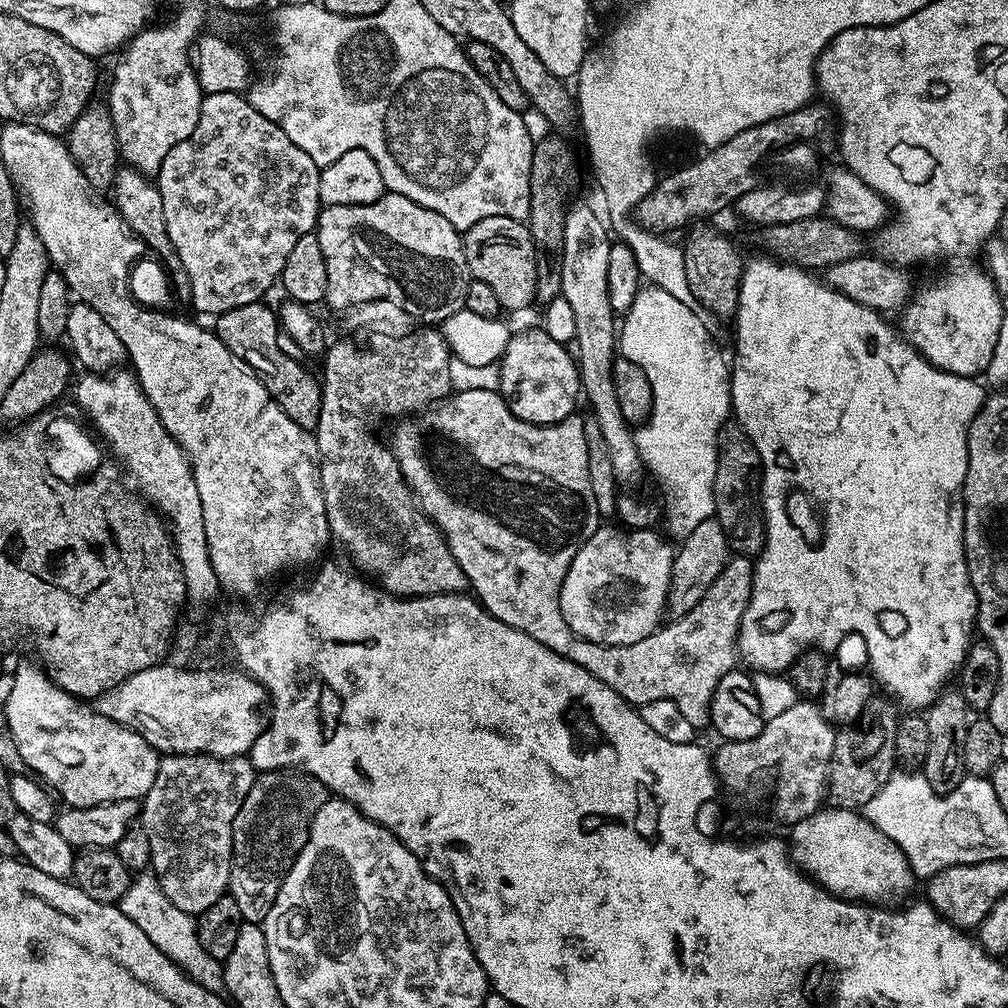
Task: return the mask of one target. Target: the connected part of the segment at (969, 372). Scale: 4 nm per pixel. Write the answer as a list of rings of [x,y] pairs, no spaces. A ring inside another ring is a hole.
[[[956,268],[945,276],[937,278],[933,284],[917,291],[899,313],[898,331],[905,340],[915,346],[920,355],[925,356],[936,368],[959,376],[979,377],[987,373],[988,364],[999,334],[999,326],[1006,315],[1002,294],[997,291],[996,283],[987,271],[976,268]]]

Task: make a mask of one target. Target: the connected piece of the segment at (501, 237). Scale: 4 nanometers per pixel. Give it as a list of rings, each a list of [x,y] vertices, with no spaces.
[[[505,216],[482,218],[463,233],[463,238],[472,279],[486,282],[494,290],[501,309],[524,308],[536,300],[536,251],[525,221]]]

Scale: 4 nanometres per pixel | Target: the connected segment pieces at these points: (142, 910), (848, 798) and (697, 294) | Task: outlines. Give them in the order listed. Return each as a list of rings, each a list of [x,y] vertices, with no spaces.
[[[133,875],[126,894],[122,894],[118,906],[122,914],[126,914],[126,918],[130,918],[130,922],[134,922],[134,926],[138,926],[138,930],[142,930],[146,938],[150,938],[150,942],[154,942],[154,946],[158,946],[158,950],[162,950],[162,954],[166,954],[166,958],[175,962],[191,980],[206,986],[206,990],[211,992],[224,992],[223,963],[206,954],[206,950],[202,950],[198,942],[195,919],[190,913],[178,910],[178,906],[174,906],[174,902],[166,898],[155,876]]]
[[[873,695],[862,710],[860,719],[851,726],[844,726],[834,738],[834,754],[828,768],[826,796],[835,808],[860,810],[878,792],[895,771],[898,757],[894,746],[894,734],[898,708],[891,699]]]
[[[696,222],[687,229],[688,237],[682,241],[686,280],[695,303],[723,318],[736,315],[736,303],[740,293],[740,276],[745,263],[740,260],[732,240],[723,236],[712,222]]]

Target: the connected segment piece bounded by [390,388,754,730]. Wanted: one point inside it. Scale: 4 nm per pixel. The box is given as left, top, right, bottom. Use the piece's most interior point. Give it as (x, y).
(514, 523)

